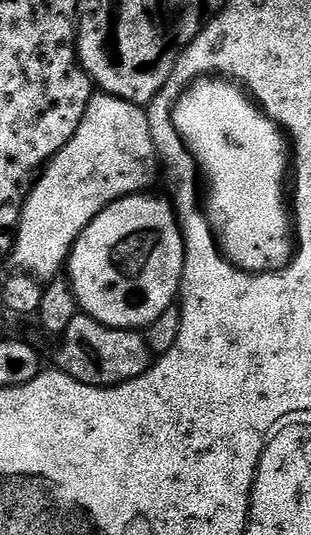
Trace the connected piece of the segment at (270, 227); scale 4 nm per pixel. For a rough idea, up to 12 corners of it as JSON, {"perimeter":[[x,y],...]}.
{"perimeter":[[201,78],[172,121],[206,215],[246,272],[294,255],[290,141],[239,84]]}

